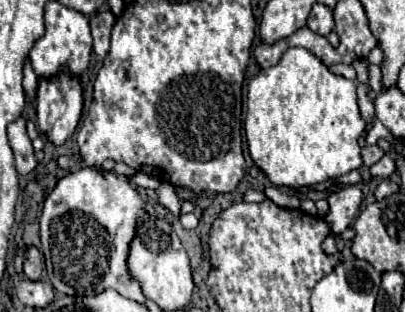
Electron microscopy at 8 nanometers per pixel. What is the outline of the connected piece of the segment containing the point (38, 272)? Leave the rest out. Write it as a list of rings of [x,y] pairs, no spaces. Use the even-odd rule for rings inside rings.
[[[35,246],[27,248],[27,252],[25,252],[23,274],[27,280],[41,280],[41,276],[43,276],[43,256]]]

